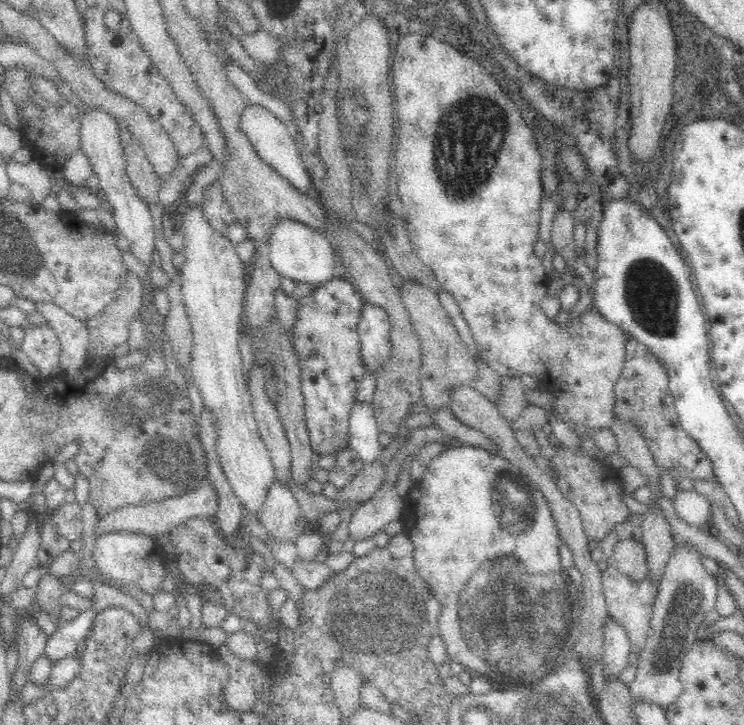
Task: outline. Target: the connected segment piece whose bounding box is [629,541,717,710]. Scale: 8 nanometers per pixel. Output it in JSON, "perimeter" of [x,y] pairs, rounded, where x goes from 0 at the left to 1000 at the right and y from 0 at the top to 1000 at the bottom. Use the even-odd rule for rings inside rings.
{"perimeter":[[[919,746],[907,750],[895,775],[886,806],[886,821],[872,858],[872,876],[855,914],[855,930],[845,953],[855,966],[868,966],[895,978],[910,966],[915,953],[914,927],[927,892],[938,886],[935,870],[948,858],[950,847],[961,841],[964,800],[948,785],[956,774],[952,767]]]}

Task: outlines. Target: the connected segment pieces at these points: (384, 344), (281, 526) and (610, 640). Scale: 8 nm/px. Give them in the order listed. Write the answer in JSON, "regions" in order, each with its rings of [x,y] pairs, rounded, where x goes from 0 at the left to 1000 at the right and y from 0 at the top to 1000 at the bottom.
{"regions":[[[[489,417],[480,450],[480,462],[491,510],[504,513],[522,497],[523,458],[523,437],[516,425]]],[[[370,661],[347,705],[345,713],[355,724],[358,738],[370,739],[374,749],[387,745],[397,749],[403,735],[398,732],[403,697],[384,666]]],[[[816,848],[810,863],[810,930],[833,932],[833,924],[844,919],[844,905],[848,901],[841,868],[827,852]]]]}

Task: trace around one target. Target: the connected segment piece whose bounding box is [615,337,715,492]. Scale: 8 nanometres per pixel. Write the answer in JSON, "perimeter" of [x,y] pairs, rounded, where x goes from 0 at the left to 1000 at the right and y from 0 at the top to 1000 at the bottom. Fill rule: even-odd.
{"perimeter":[[[845,465],[841,469],[836,521],[831,524],[827,541],[828,574],[836,583],[860,594],[879,634],[903,657],[909,679],[930,677],[934,665],[958,662],[961,651],[954,630],[914,585],[895,509],[859,469]]]}

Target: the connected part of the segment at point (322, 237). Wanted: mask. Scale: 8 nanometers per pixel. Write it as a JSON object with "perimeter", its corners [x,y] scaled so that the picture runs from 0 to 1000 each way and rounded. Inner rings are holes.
{"perimeter":[[[375,302],[363,317],[362,359],[368,374],[398,389],[421,392],[422,397],[456,382],[450,345],[437,323],[411,312],[401,303]]]}

